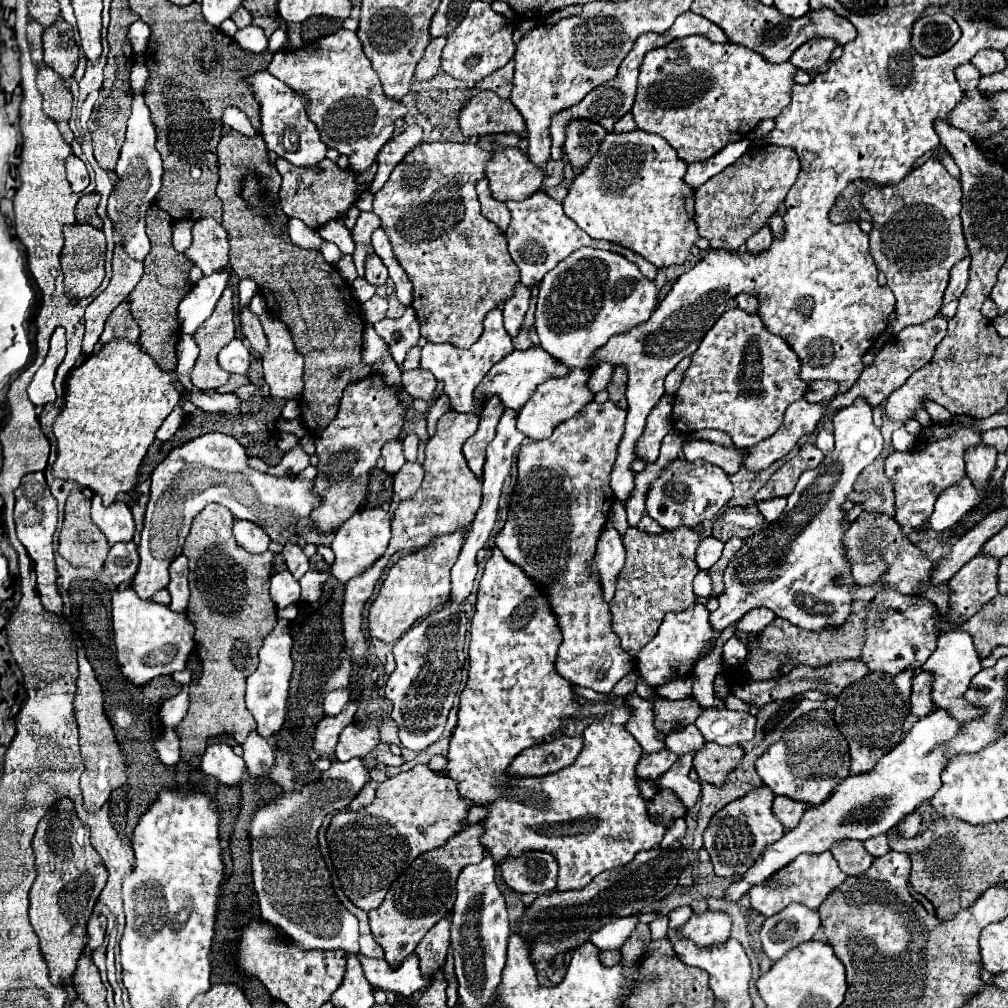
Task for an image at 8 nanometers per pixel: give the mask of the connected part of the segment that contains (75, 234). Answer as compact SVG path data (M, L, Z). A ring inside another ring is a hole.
M65 225L65 253L63 253L63 273L65 273L65 289L71 299L89 297L105 277L105 233L91 225Z

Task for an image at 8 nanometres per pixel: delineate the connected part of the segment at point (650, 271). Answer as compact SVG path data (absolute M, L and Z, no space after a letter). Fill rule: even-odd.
M537 191L533 193L529 199L525 201L509 201L507 203L513 219L509 225L509 249L511 249L511 257L517 263L517 267L521 269L521 283L527 287L533 287L537 283L543 281L545 273L549 273L559 261L563 261L565 257L569 257L573 251L581 249L581 247L597 247L597 249L607 249L607 251L615 251L619 255L623 255L625 259L629 259L631 263L635 263L641 273L645 273L645 277L655 279L657 277L657 267L651 265L647 259L643 259L641 255L637 255L635 251L629 251L623 245L617 243L609 243L609 241L597 241L591 239L585 231L581 231L565 213L563 213L563 205L555 199L551 199L545 191Z

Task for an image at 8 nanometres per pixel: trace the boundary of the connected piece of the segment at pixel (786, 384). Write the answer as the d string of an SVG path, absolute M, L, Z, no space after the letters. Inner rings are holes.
M729 309L719 317L719 321L703 337L699 349L691 357L689 369L683 373L683 381L677 389L673 401L673 427L679 433L701 431L701 429L721 429L731 435L737 447L753 447L759 441L771 437L781 421L785 409L803 397L807 383L797 377L799 361L785 339L769 333L759 319L759 315L749 315L741 309Z

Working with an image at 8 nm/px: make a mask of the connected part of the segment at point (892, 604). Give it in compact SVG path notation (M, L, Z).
M879 589L877 597L869 603L867 613L867 641L861 659L871 671L883 671L897 675L901 669L911 667L915 673L921 671L925 659L937 645L937 607L925 597L901 595L895 589Z

